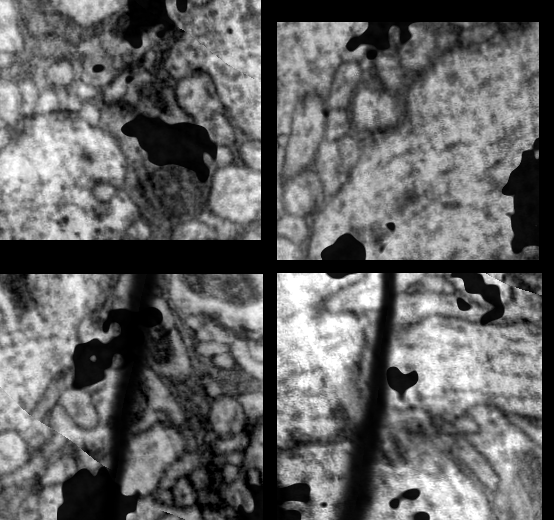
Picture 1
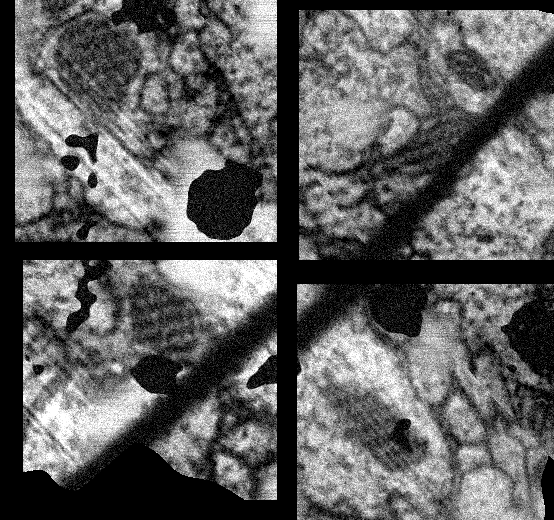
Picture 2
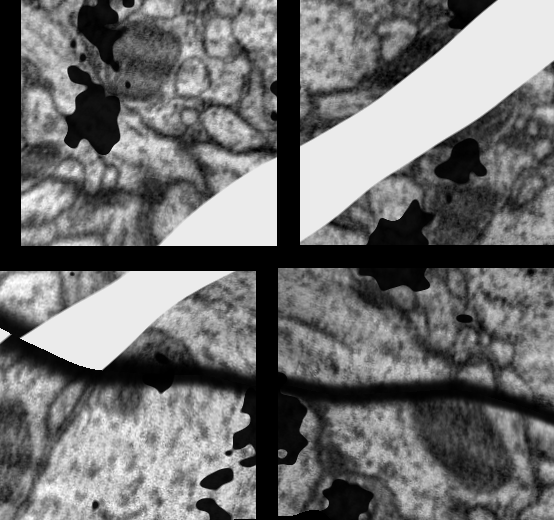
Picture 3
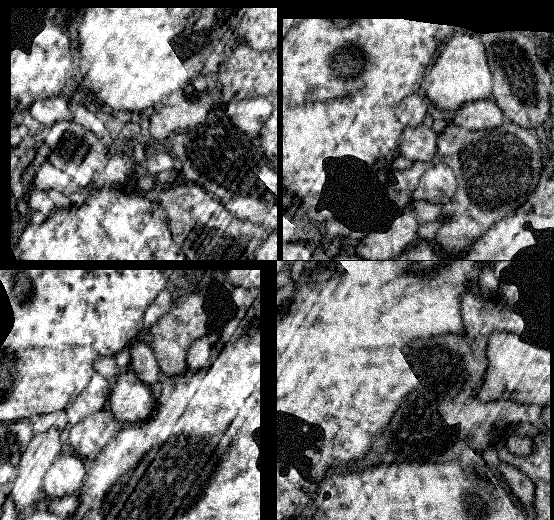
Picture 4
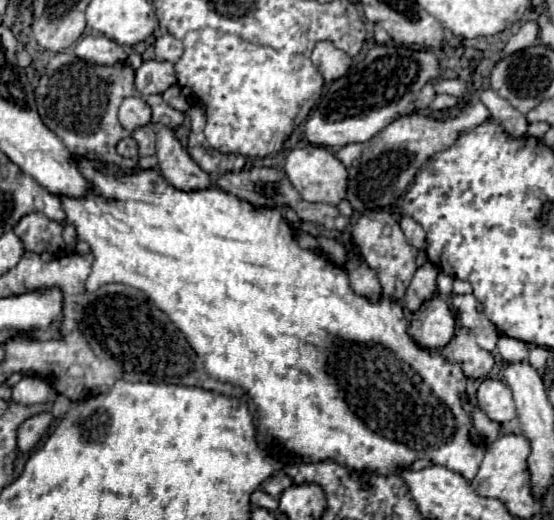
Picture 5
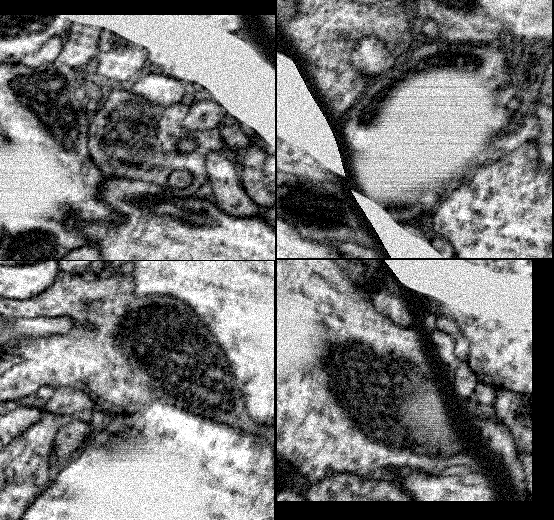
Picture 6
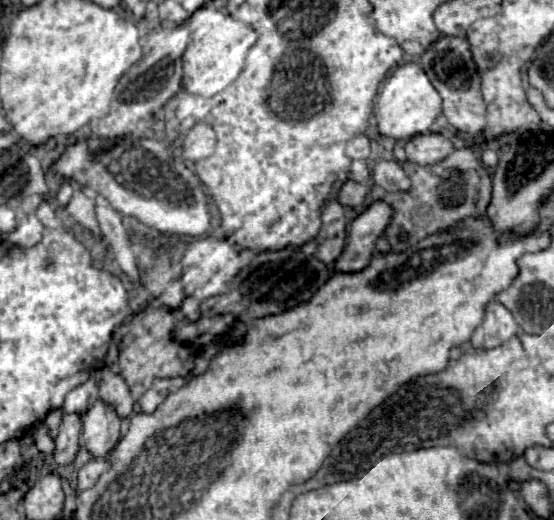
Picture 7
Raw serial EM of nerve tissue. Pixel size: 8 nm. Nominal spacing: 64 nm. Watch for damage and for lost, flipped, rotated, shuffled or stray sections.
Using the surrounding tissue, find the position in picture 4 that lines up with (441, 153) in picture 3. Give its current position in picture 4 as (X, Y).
(250, 202)

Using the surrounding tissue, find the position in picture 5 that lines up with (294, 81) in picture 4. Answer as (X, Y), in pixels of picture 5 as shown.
(283, 19)

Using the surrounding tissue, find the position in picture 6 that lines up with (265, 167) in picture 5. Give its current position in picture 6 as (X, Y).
(324, 190)

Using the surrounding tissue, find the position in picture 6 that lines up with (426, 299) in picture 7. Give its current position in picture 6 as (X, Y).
(156, 238)

